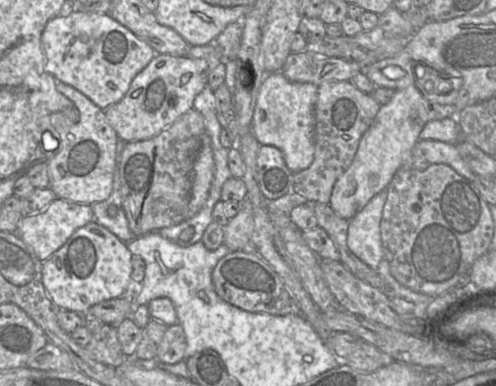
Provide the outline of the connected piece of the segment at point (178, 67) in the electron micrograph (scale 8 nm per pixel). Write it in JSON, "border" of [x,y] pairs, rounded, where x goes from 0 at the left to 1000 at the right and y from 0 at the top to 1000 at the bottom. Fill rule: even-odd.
{"border":[[[442,130],[403,153],[315,140],[268,202],[250,251],[210,285],[216,316],[252,368],[310,355],[389,280],[393,251],[419,220],[421,192],[444,161],[454,163],[454,150]]]}

